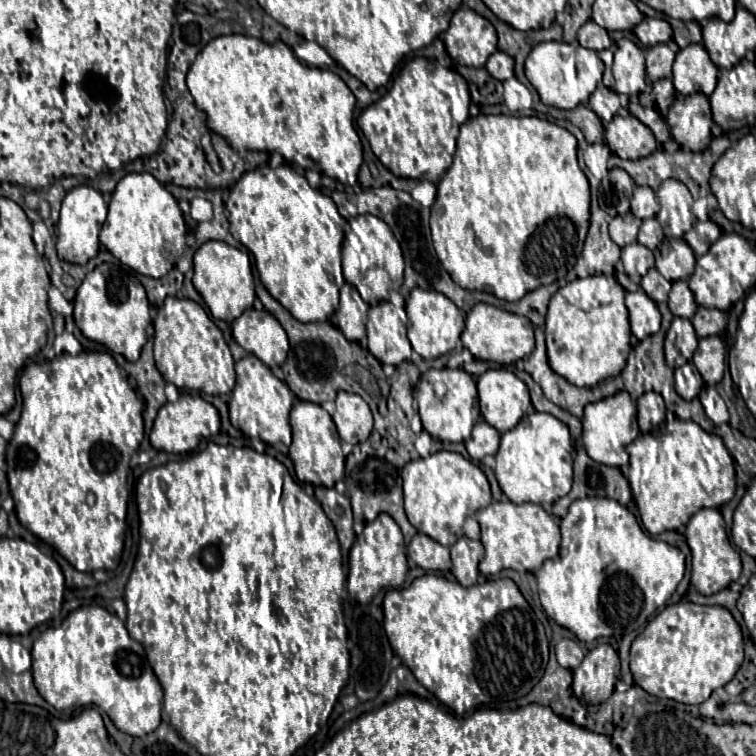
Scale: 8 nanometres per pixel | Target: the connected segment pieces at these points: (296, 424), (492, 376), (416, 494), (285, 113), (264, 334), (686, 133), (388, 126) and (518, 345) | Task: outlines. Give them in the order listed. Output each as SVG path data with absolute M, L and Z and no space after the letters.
M298 401L290 411L290 425L292 425L290 457L294 461L296 477L302 483L334 487L334 483L344 477L344 453L340 449L340 437L332 417L318 403Z
M488 369L478 377L482 417L500 433L512 429L532 408L528 387L508 369Z
M438 451L426 459L410 461L402 470L404 509L408 521L420 531L440 541L454 545L460 537L480 539L476 513L488 507L492 494L484 471L460 453Z
M244 35L218 37L200 51L200 57L196 57L192 69L188 71L186 83L196 105L206 111L208 127L226 137L234 149L278 151L284 159L296 165L298 157L308 157L314 161L314 167L328 177L346 185L356 183L362 163L362 143L354 129L356 97L336 73L304 65L282 41L268 45L260 39Z
M246 309L232 327L236 343L264 361L268 367L282 365L288 353L288 337L276 317L268 311Z
M692 93L688 97L678 95L666 123L676 143L690 147L692 151L704 151L712 139L712 111L704 93Z
M414 57L400 69L390 93L380 101L376 101L374 105L366 107L356 123L364 133L364 137L368 139L374 155L396 177L430 179L432 183L438 183L440 177L446 173L446 169L452 165L452 157L456 153L458 129L468 119L468 107L470 107L468 83L458 71L440 65L436 59Z
M478 303L466 315L466 327L462 331L462 345L482 361L494 361L502 365L510 365L522 357L526 357L535 347L534 325L524 315L508 313L500 307Z

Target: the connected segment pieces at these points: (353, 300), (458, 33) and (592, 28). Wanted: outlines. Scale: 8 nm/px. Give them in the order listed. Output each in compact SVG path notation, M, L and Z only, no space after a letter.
M345 283L339 291L339 306L335 312L335 324L350 341L362 341L366 335L369 310L357 289Z
M458 9L452 19L450 19L450 27L444 33L444 45L448 55L458 63L458 65L468 65L468 67L484 67L488 57L492 53L496 53L498 49L498 35L494 25L484 19L482 15L478 15L472 9Z
M592 19L590 21L586 21L582 27L580 27L580 31L578 31L578 43L582 45L582 47L588 47L588 49L594 49L594 51L598 51L598 49L606 49L606 43L608 43L608 47L610 47L610 37L608 37L608 31L606 29L602 29L602 27L598 27Z

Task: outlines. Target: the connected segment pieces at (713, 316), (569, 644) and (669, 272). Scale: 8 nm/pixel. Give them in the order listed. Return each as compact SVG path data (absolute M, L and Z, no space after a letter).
M698 307L694 317L690 319L696 335L698 337L708 337L708 335L722 335L728 323L728 317L720 309L710 309L710 307Z
M562 639L558 645L556 645L556 657L558 657L558 663L566 669L576 669L576 665L580 665L584 653L580 649L580 645L572 639Z
M665 239L653 253L656 269L668 281L686 281L692 275L696 257L684 239Z

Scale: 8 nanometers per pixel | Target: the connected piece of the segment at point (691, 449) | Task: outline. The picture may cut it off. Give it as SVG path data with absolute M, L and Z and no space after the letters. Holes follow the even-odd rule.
M670 419L660 425L660 433L640 433L626 450L629 455L628 481L644 527L658 535L662 531L684 533L688 519L704 507L720 507L734 497L734 459L724 441L703 430L694 421ZM706 461L706 463L704 463ZM712 499L714 503L712 503Z

